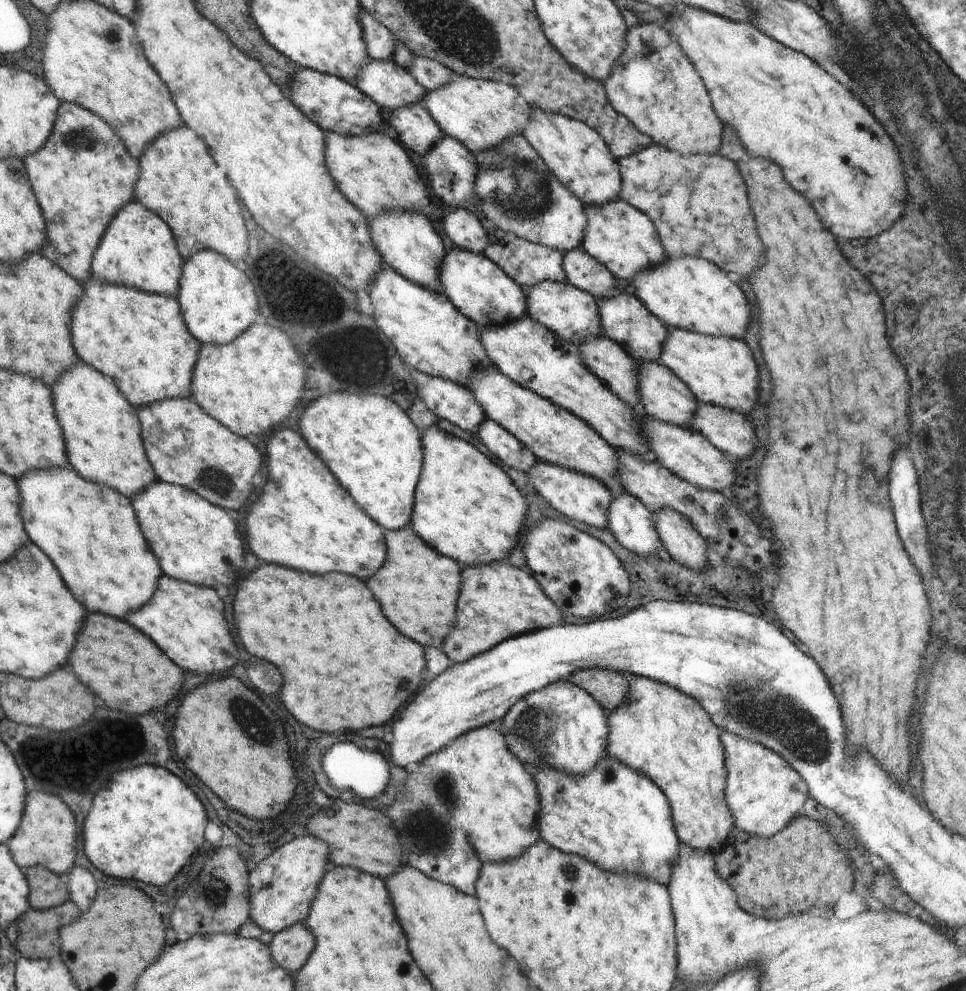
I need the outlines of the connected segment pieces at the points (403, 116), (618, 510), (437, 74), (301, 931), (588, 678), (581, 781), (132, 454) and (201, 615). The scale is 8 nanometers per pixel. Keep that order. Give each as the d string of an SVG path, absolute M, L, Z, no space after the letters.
M418 102L392 110L388 123L396 130L400 143L420 155L426 154L428 148L443 136L442 129Z
M623 493L612 498L607 528L627 551L641 557L658 556L661 540L655 532L653 513L635 497Z
M412 54L411 62L411 66L405 69L410 72L412 78L427 91L442 88L446 82L450 84L450 80L457 77L455 74L452 74L448 68L442 66L442 64L438 64L436 60L426 58L426 56L416 56L416 54Z
M305 922L296 923L274 934L269 945L272 958L288 972L295 974L312 954L316 942Z
M580 669L569 681L595 698L606 710L606 714L629 697L630 679L621 672L608 669Z
M610 756L600 759L588 775L575 776L575 778L556 769L536 767L531 764L523 765L535 780L541 798L538 824L542 839L554 848L584 857L604 870L627 875L637 873L641 877L667 886L679 857L681 842L673 825L668 799L653 780Z
M78 361L60 377L60 384L54 383L50 387L54 393L55 415L63 427L63 436L66 438L70 468L89 481L108 485L130 499L156 482L158 477L143 447L143 429L139 422L138 408L130 403L110 378L100 374L90 365Z
M163 575L150 602L122 619L156 640L180 668L196 675L222 674L238 662L238 650L224 620L224 602L210 587Z

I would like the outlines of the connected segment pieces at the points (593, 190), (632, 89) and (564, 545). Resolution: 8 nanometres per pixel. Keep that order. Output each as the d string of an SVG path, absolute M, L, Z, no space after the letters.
M532 107L521 134L548 164L554 176L582 202L584 207L590 204L606 204L610 200L619 199L622 189L619 162L610 153L600 134L584 122Z
M641 21L636 26L628 27L624 52L620 52L620 56L616 58L612 72L604 80L603 86L611 108L628 118L640 132L650 136L653 143L684 157L718 152L723 136L723 123L713 110L708 90L694 64L682 52L680 44L672 40L668 30L659 23Z
M546 518L524 528L526 564L545 595L566 614L582 618L600 618L618 610L630 592L630 579L611 548L572 526L568 520Z

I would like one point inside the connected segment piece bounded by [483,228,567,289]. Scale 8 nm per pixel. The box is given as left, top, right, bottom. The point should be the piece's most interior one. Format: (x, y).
(526, 263)

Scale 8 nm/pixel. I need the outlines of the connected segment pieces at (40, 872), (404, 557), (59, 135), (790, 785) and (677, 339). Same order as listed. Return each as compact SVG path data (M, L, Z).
M41 866L24 870L30 885L30 908L49 909L68 900L67 876L62 876Z
M411 527L397 531L383 529L387 555L368 588L380 602L384 616L408 638L423 647L442 648L444 639L457 621L457 600L461 591L460 566L433 549Z
M63 101L46 146L32 156L24 156L23 163L47 221L47 240L40 253L82 284L91 276L94 253L110 221L124 204L134 199L140 174L139 159L128 152L124 142L112 132L112 126L98 113L83 105Z
M721 731L727 770L725 799L736 828L767 839L778 834L792 820L802 815L809 796L804 779L777 752L760 743Z
M668 327L667 329L668 338L664 342L658 363L666 366L676 378L680 378L697 401L729 408L729 410L739 412L741 415L752 412L752 408L756 406L756 400L758 400L758 370L754 368L752 352L744 342L740 342L736 338L709 336L680 328Z

